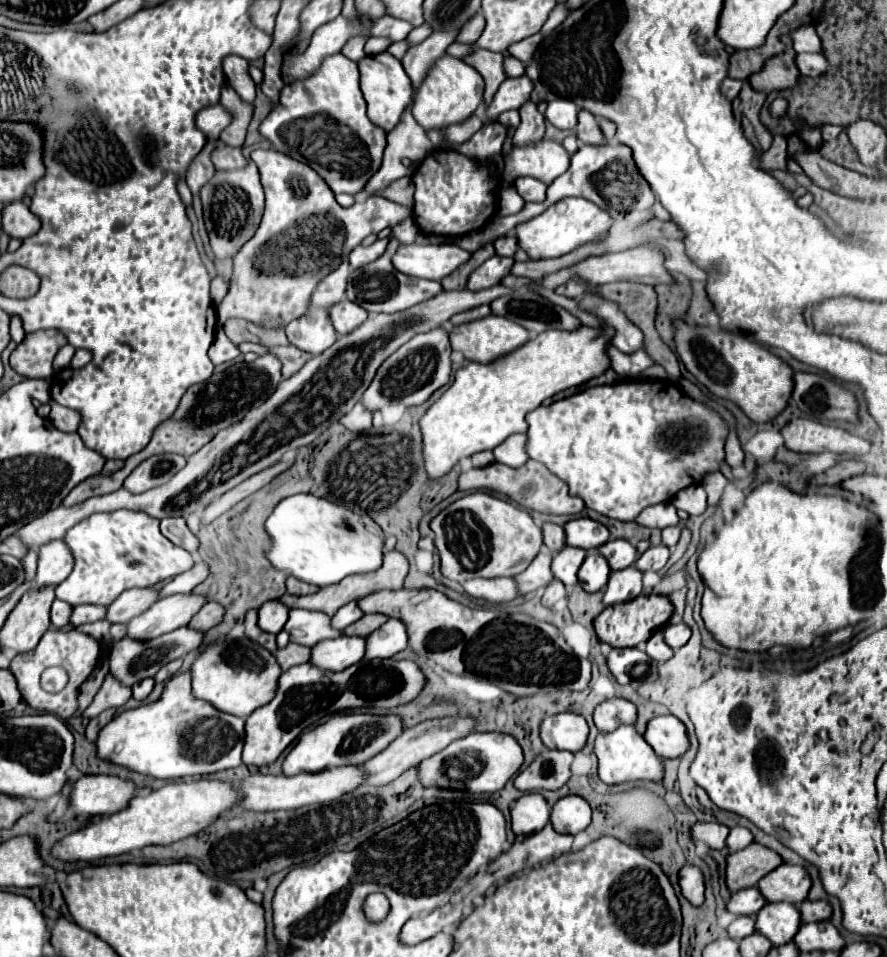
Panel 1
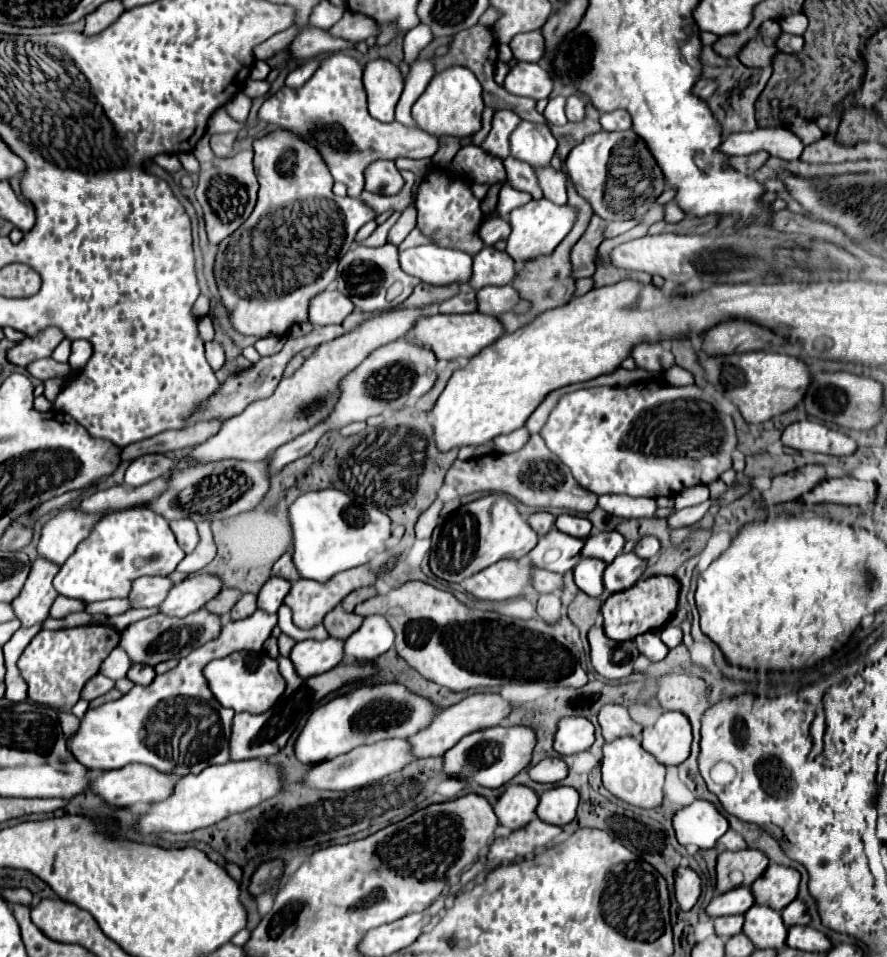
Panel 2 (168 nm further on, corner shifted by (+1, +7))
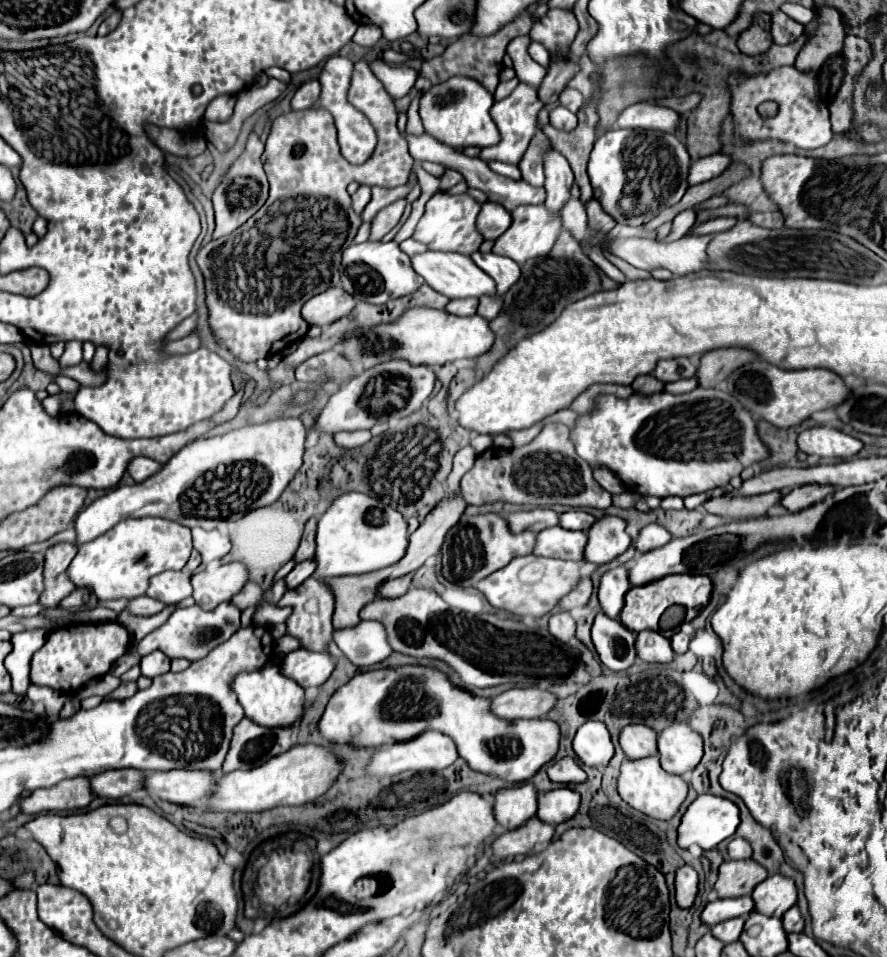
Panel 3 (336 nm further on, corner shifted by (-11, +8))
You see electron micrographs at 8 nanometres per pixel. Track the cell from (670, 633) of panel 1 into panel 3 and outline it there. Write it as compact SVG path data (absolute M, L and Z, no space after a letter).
M678 632L672 636L672 648L676 654L684 654L688 650L688 642L690 642L690 636L684 634L684 632Z

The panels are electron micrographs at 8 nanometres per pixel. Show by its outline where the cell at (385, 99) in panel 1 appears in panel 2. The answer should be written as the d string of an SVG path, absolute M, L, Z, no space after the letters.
M384 59L370 61L364 71L364 89L370 115L382 123L392 123L394 107L402 93L400 69Z

